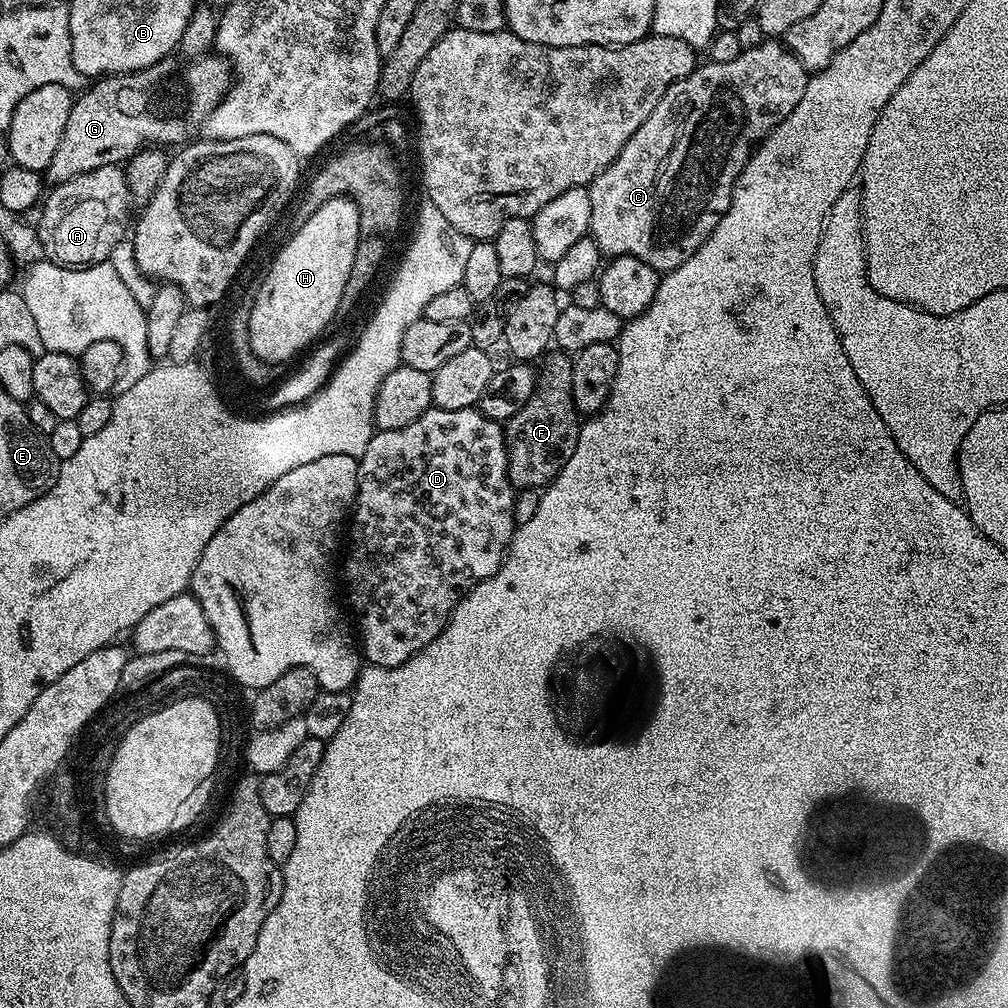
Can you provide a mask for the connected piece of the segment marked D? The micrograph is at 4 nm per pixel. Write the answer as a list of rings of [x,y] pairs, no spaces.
[[[435,406],[428,409],[410,426],[398,430],[377,431],[370,438],[366,450],[359,456],[358,490],[356,502],[350,513],[350,532],[352,528],[352,549],[344,560],[344,584],[348,587],[348,604],[356,615],[356,624],[360,627],[358,644],[362,656],[369,665],[377,668],[393,668],[418,654],[446,625],[456,603],[463,598],[478,582],[490,578],[504,563],[504,553],[512,543],[512,534],[518,527],[516,520],[516,496],[508,477],[508,455],[504,441],[504,429],[499,423],[486,418],[476,408],[466,410],[442,410]]]

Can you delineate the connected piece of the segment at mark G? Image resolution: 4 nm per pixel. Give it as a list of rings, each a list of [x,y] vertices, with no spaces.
[[[219,54],[159,60],[146,70],[106,76],[89,83],[92,85],[88,89],[85,87],[79,93],[81,96],[73,99],[70,118],[66,118],[66,130],[62,130],[62,142],[58,142],[58,151],[54,158],[50,158],[50,166],[46,170],[47,183],[58,185],[78,174],[98,170],[98,166],[123,165],[145,146],[187,145],[195,137],[192,135],[203,129],[208,116],[224,100],[233,83],[233,65]]]

